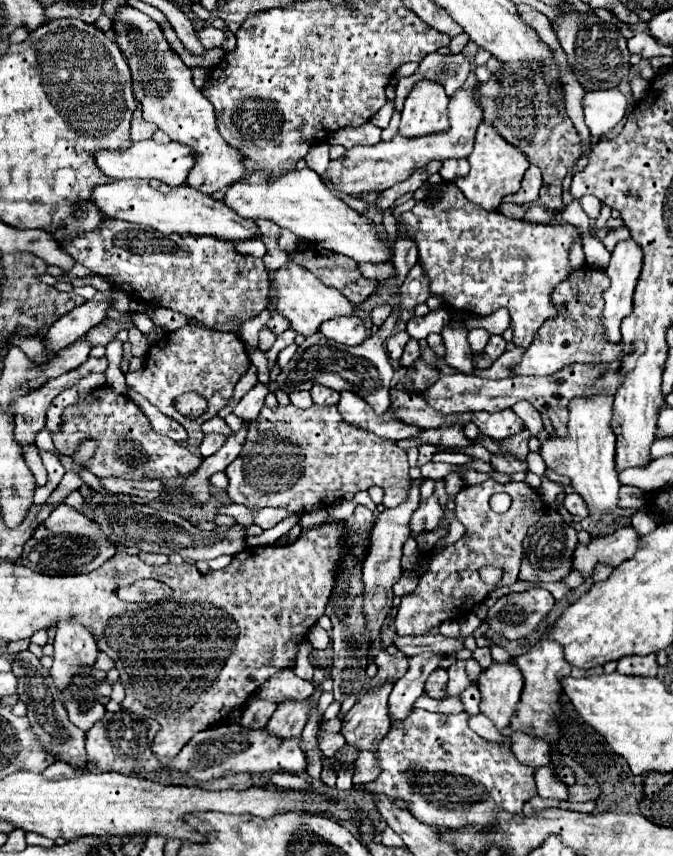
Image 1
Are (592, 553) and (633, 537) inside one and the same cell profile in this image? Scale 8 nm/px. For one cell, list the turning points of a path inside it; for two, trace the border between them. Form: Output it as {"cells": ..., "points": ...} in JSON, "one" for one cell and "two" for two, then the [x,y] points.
{"cells":"one","points":[[626,539]]}

